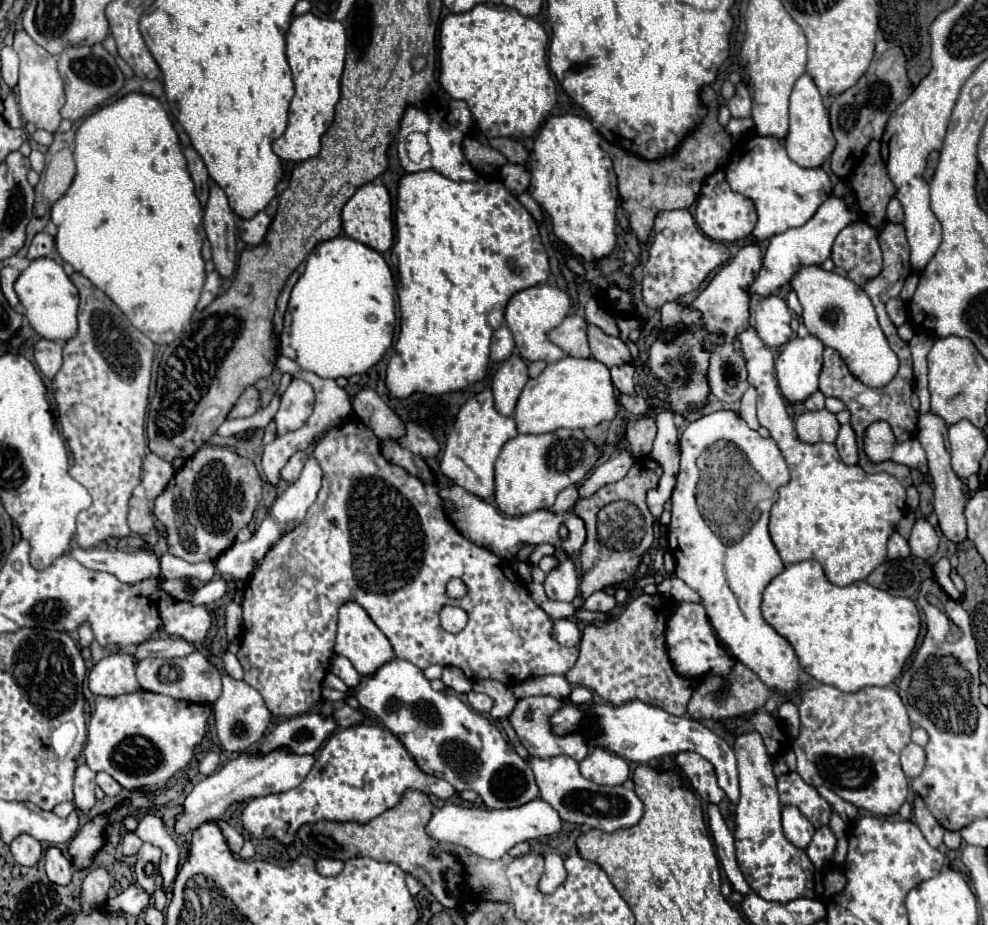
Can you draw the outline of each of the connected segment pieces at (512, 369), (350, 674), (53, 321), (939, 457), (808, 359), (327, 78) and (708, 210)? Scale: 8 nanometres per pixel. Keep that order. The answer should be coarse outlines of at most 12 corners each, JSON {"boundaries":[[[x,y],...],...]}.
{"boundaries":[[[519,355],[501,363],[493,377],[495,409],[513,417],[527,383]],[[341,655],[333,657],[329,671],[349,689],[355,689],[361,675],[351,661]],[[47,257],[15,291],[31,327],[51,341],[77,333],[77,289]],[[925,413],[917,423],[943,535],[967,539],[961,479],[949,463],[947,425]],[[791,339],[775,361],[791,403],[817,391],[823,343]],[[313,13],[287,31],[295,95],[283,161],[307,161],[335,117],[345,27]],[[719,169],[703,181],[695,221],[719,243],[747,239],[751,199]]]}

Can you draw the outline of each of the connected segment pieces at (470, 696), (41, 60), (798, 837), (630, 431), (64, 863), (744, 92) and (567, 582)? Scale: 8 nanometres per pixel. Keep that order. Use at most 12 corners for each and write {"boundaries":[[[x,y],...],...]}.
{"boundaries":[[[467,693],[467,701],[475,711],[489,713],[493,707],[487,695]],[[25,31],[17,101],[37,129],[55,133],[65,105],[57,59]],[[783,807],[783,831],[805,849],[815,827],[799,809]],[[647,415],[627,423],[625,441],[635,457],[647,455],[653,447],[655,421]],[[59,849],[45,851],[45,873],[53,885],[71,883],[71,863]],[[739,83],[729,99],[733,117],[751,115],[749,89]],[[565,553],[547,575],[545,593],[553,601],[571,603],[579,587],[577,567]]]}

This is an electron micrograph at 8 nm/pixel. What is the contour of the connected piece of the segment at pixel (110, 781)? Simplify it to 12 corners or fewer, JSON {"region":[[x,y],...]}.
{"region":[[97,773],[97,785],[115,797],[121,785],[107,773]]}

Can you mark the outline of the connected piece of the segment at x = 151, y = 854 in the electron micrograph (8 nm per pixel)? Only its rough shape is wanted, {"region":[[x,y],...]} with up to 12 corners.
{"region":[[143,843],[137,853],[137,883],[155,891],[159,849]]}

